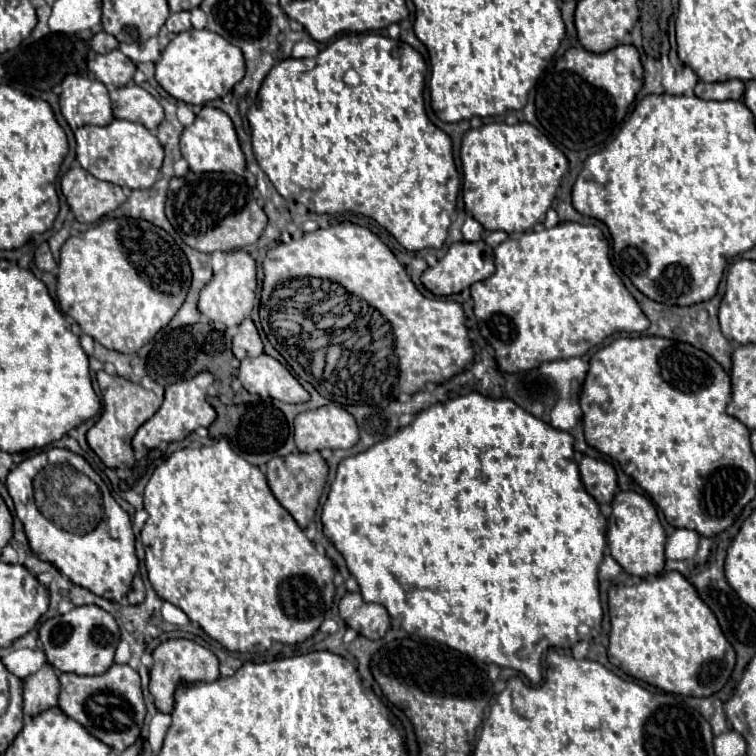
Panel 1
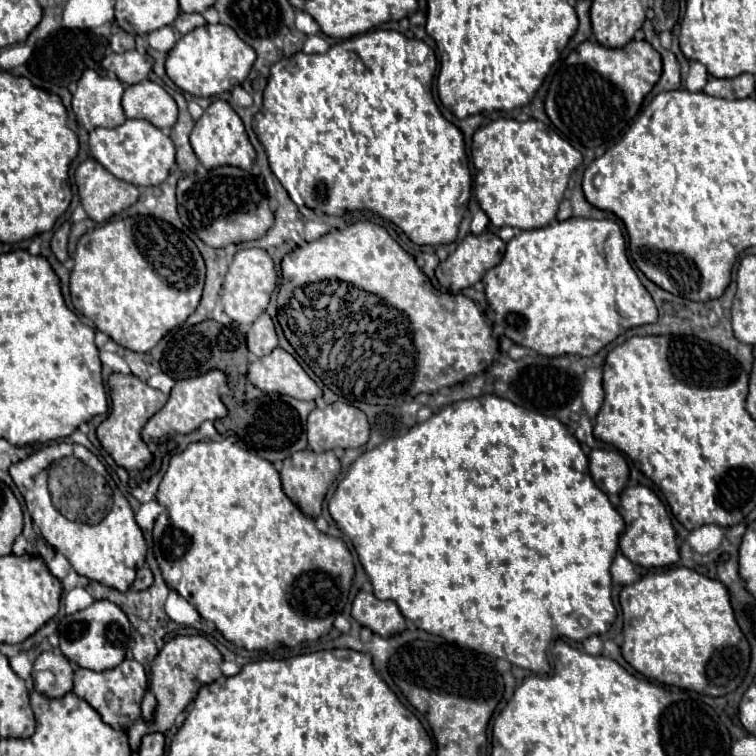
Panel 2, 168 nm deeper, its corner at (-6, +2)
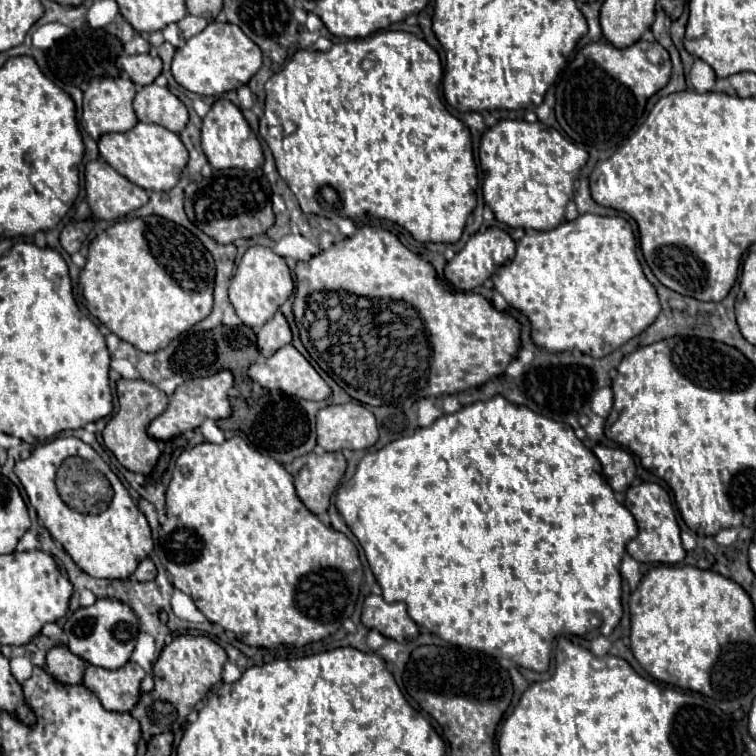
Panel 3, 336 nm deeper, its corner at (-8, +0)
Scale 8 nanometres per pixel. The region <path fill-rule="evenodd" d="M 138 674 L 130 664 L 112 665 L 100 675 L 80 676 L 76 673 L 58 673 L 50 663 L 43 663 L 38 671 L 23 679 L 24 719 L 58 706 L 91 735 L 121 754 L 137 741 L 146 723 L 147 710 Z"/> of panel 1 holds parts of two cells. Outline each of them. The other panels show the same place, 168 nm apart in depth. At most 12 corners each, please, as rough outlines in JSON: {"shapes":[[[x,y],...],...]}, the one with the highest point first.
{"shapes":[[[46,662],[23,679],[24,719],[56,707],[61,684]],[[130,664],[58,673],[58,707],[121,754],[146,706]]]}

